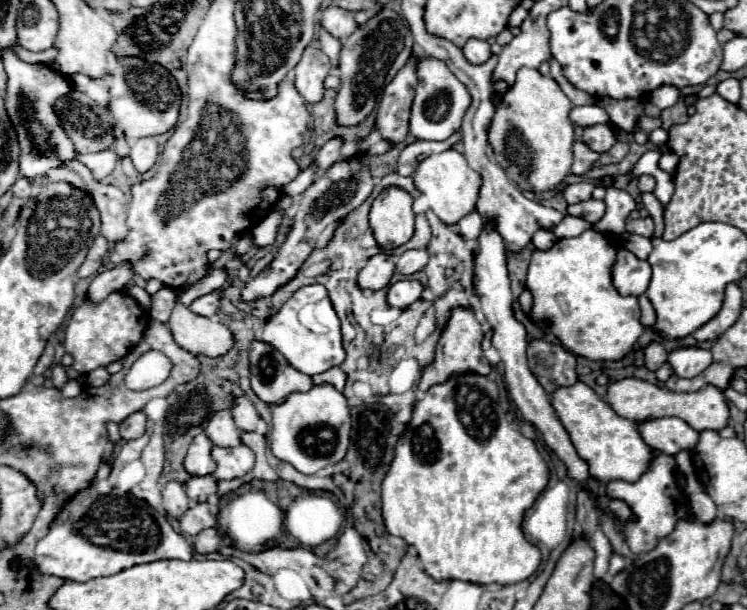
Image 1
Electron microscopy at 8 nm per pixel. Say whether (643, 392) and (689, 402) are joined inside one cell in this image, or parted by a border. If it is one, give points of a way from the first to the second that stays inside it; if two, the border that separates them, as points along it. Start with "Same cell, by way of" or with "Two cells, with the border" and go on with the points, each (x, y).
Same cell, by way of (667, 400)

